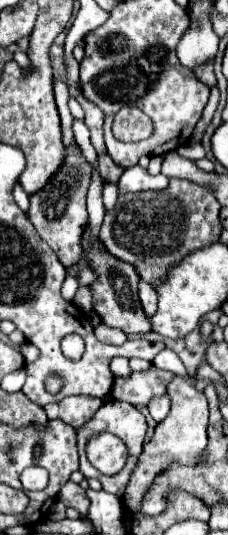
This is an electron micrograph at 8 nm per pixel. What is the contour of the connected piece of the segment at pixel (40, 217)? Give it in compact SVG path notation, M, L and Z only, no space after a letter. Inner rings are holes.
M66 148L64 168L60 168L60 172L56 174L56 180L52 180L52 184L48 184L48 188L44 188L44 192L30 196L28 218L34 224L40 238L56 252L58 260L62 262L62 266L66 270L76 266L82 256L80 236L88 222L88 212L86 212L86 204L78 204L78 200L80 202L86 200L88 184L90 184L90 166L82 158L80 150L68 152L68 148Z

